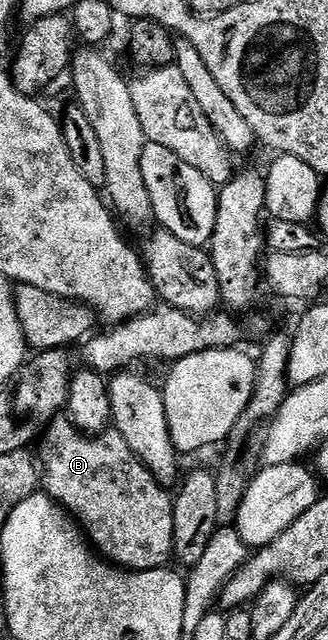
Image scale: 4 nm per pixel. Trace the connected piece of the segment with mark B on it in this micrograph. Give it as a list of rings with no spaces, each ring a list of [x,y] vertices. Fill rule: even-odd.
[[[59,416],[46,427],[41,435],[42,454],[40,453],[40,486],[41,489],[53,498],[67,514],[73,516],[79,527],[84,531],[87,539],[96,547],[97,553],[103,559],[109,560],[113,565],[128,570],[161,570],[171,565],[174,556],[174,499],[171,491],[154,479],[152,472],[142,463],[136,456],[136,452],[132,452],[132,448],[128,448],[128,440],[124,440],[124,436],[120,436],[120,432],[113,428],[107,428],[101,434],[91,435],[83,434],[70,421],[69,417]]]

